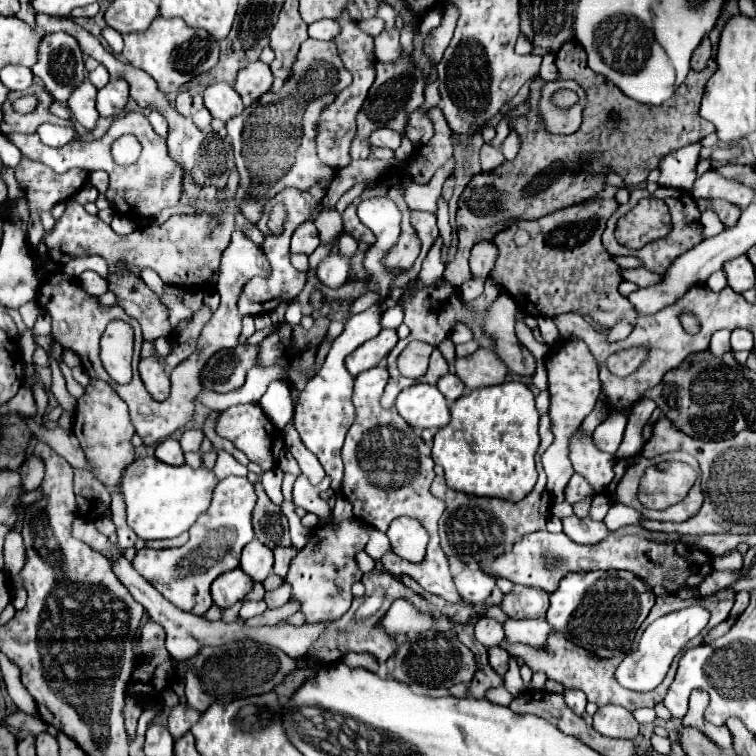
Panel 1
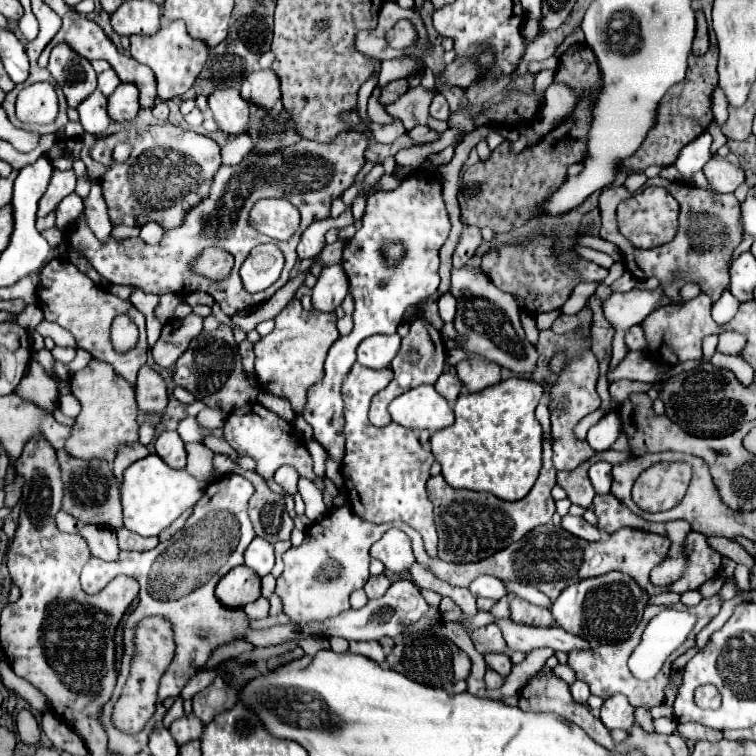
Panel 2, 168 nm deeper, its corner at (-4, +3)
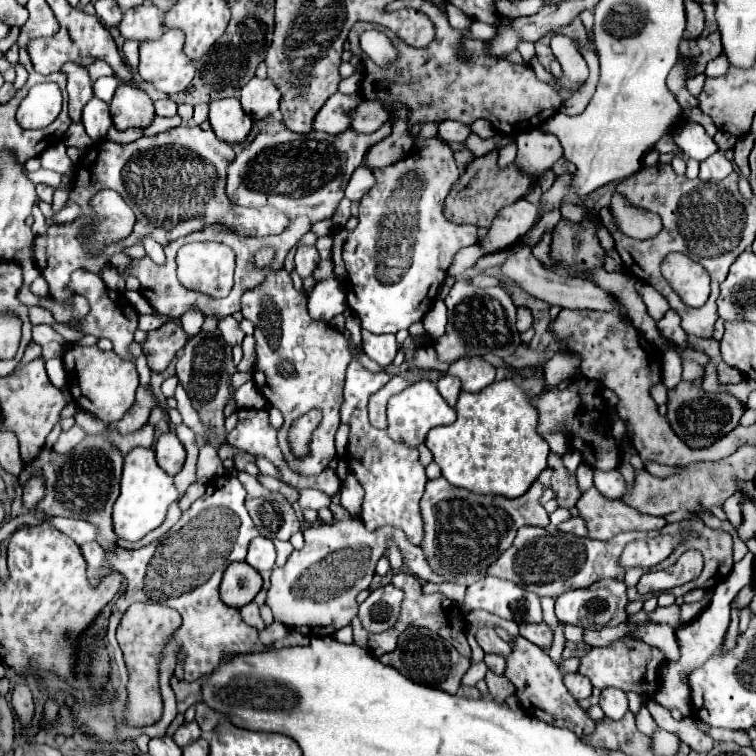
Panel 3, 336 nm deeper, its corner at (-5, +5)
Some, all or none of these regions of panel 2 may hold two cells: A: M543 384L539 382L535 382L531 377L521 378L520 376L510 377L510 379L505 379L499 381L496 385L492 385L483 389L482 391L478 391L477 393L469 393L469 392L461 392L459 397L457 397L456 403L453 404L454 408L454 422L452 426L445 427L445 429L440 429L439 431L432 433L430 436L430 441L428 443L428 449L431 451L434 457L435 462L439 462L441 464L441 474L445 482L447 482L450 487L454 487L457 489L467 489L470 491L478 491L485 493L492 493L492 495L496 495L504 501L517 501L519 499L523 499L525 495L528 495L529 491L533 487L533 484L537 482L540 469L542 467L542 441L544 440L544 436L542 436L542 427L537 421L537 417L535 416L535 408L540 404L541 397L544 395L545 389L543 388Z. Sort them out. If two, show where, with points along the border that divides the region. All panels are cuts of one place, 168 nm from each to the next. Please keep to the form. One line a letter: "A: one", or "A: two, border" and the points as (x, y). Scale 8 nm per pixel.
A: one

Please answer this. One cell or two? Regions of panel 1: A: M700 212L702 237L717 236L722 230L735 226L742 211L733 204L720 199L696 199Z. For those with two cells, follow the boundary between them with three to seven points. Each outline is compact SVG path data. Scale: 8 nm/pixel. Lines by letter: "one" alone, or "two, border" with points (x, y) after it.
A: two, border (700, 213), (705, 210), (711, 210), (725, 228)

